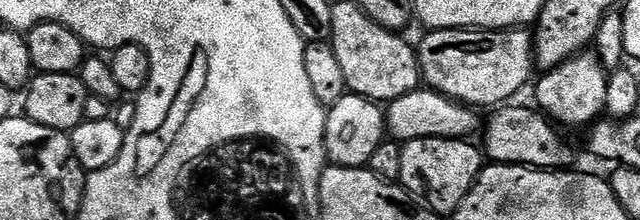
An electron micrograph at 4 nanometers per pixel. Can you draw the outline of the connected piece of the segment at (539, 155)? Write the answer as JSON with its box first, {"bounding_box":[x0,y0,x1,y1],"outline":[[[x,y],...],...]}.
{"bounding_box":[485,104,574,170],"outline":[[[506,104],[495,109],[491,113],[494,115],[491,116],[490,122],[488,118],[485,123],[485,157],[491,163],[507,166],[533,166],[544,170],[560,170],[569,167],[574,154],[570,151],[569,144],[557,134],[559,131],[552,125],[551,119],[537,109],[529,110],[526,106],[514,105]]]}

